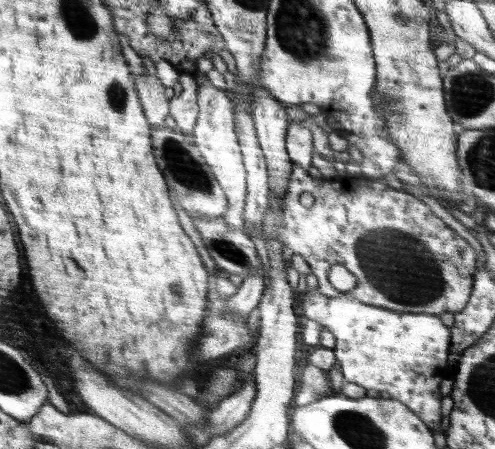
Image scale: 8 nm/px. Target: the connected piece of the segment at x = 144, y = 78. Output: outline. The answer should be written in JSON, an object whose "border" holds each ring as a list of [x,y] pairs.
{"border":[[[147,71],[142,76],[134,76],[140,103],[152,127],[164,125],[164,120],[169,115],[169,101],[164,94],[165,88],[157,77],[157,74]]]}

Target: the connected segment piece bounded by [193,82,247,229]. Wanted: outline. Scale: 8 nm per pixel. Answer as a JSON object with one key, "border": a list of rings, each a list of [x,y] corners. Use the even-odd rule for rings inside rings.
{"border":[[[210,82],[199,86],[198,103],[199,118],[195,124],[193,134],[193,143],[199,150],[199,159],[203,159],[206,165],[212,171],[214,178],[224,190],[228,200],[228,211],[221,216],[222,220],[228,222],[228,228],[242,229],[244,224],[243,210],[246,206],[246,174],[244,166],[242,166],[242,156],[240,147],[236,142],[236,134],[234,134],[234,126],[232,126],[232,104],[230,98],[226,96],[227,90],[218,90]]]}

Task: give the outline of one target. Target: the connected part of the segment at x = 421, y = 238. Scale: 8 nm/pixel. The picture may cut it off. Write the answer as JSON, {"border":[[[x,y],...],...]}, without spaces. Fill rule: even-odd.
{"border":[[[298,164],[294,166],[294,169],[295,170],[292,170],[291,182],[288,183],[287,194],[282,195],[280,205],[278,205],[276,211],[274,211],[274,207],[272,207],[272,197],[268,197],[269,207],[264,211],[266,215],[264,215],[264,219],[262,219],[262,236],[264,239],[270,238],[270,236],[272,236],[272,238],[278,238],[278,240],[286,244],[292,252],[300,254],[300,256],[306,260],[308,266],[310,266],[312,274],[316,276],[318,280],[317,290],[318,292],[322,292],[324,294],[323,296],[338,297],[339,294],[341,294],[328,280],[330,267],[340,264],[344,265],[348,271],[352,272],[352,274],[358,278],[358,284],[356,284],[352,290],[343,292],[343,296],[354,297],[355,300],[360,300],[363,304],[378,304],[380,308],[392,309],[402,313],[426,313],[438,316],[444,313],[452,313],[454,315],[467,307],[473,291],[472,276],[474,276],[474,272],[476,272],[476,252],[474,252],[472,246],[468,246],[469,242],[466,242],[465,239],[462,240],[462,238],[460,238],[454,230],[450,230],[438,216],[434,216],[434,214],[428,210],[426,204],[422,204],[420,200],[416,200],[412,194],[406,191],[393,189],[384,182],[378,184],[378,180],[371,180],[364,176],[361,176],[360,179],[356,181],[356,184],[360,183],[360,186],[352,186],[352,196],[350,196],[350,190],[346,190],[346,186],[344,186],[342,182],[326,182],[326,178],[324,178],[324,186],[322,186],[322,178],[315,178],[314,176],[310,178],[308,171],[303,170]],[[302,192],[310,192],[310,194],[314,196],[315,200],[310,208],[304,208],[304,206],[298,202],[298,198],[300,198]]]}

